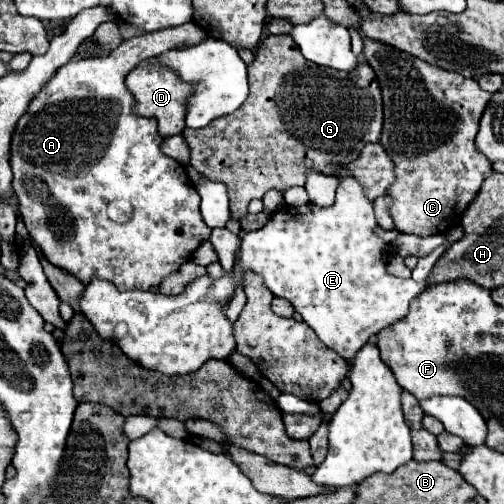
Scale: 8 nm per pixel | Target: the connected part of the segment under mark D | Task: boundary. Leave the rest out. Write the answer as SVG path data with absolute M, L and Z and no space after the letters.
M142 66L142 68L134 68L128 78L125 80L128 90L132 92L136 104L134 104L134 112L138 116L146 116L146 118L158 118L158 132L162 138L174 136L174 134L182 134L182 130L186 128L184 118L186 118L186 98L190 94L190 84L178 80L178 76L174 76L170 70L166 68L150 68L150 66Z

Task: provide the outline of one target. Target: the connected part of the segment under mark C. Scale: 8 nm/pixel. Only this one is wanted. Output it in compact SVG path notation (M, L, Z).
M364 40L364 60L374 68L384 98L380 144L386 148L396 174L394 184L386 190L392 198L390 216L396 230L432 236L460 226L462 212L492 174L490 160L474 146L480 116L492 94L478 88L472 78L386 48L376 40Z

